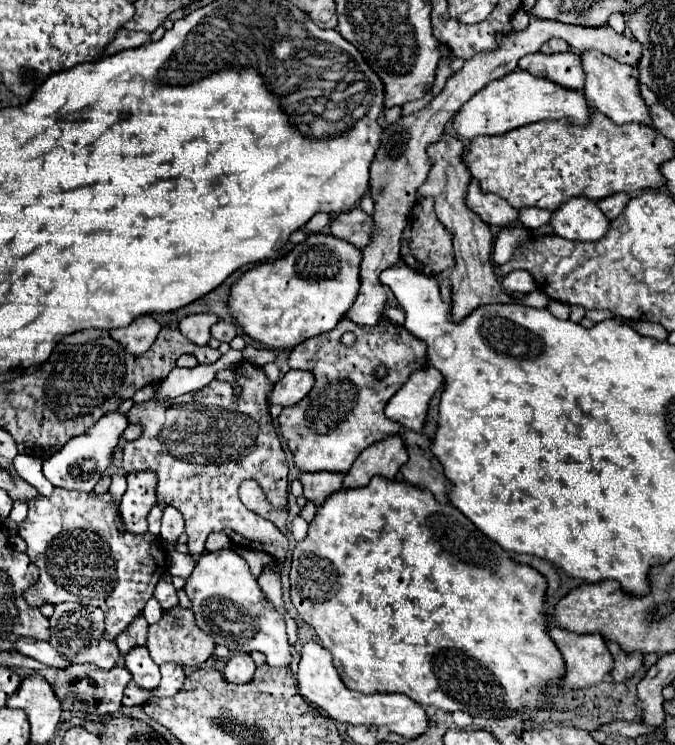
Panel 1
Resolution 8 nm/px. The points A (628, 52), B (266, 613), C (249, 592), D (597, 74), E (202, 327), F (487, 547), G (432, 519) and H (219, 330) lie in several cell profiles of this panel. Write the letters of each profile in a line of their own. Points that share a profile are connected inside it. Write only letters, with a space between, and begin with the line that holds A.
A
B C
D
E
F G
H

